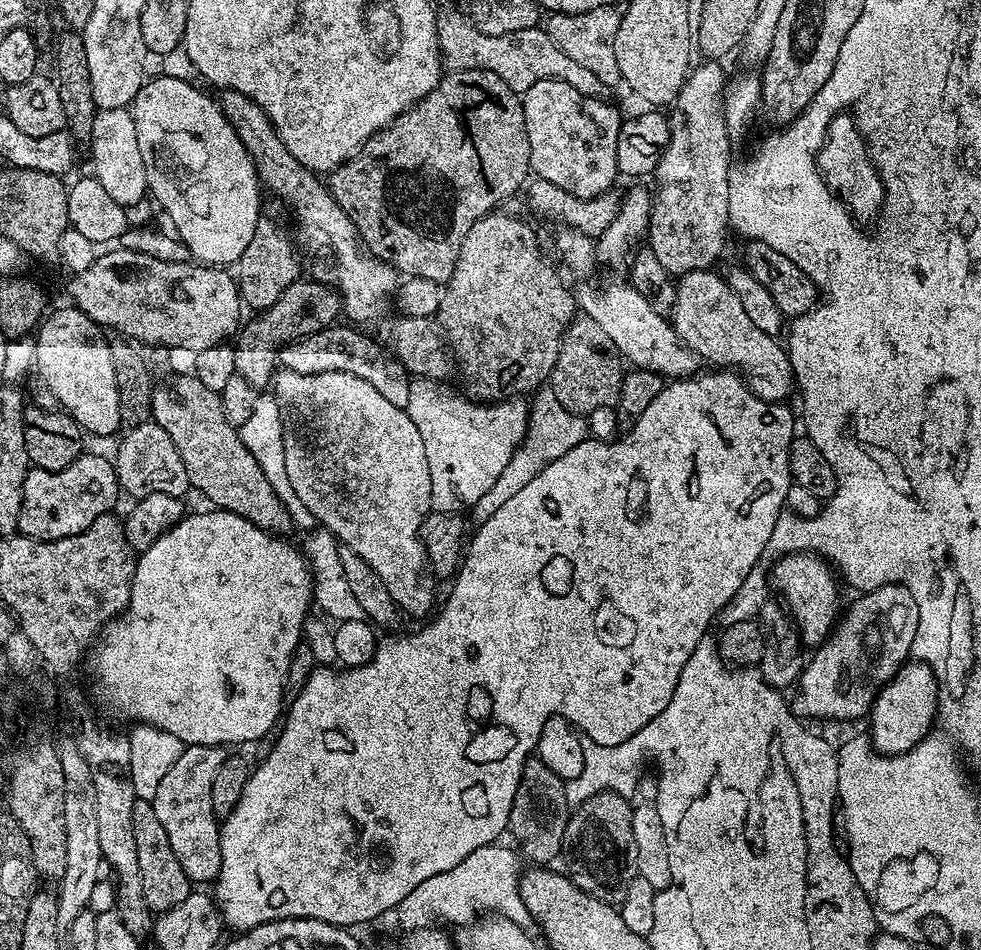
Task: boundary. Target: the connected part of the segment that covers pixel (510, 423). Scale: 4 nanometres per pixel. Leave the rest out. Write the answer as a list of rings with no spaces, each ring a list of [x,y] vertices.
[[[410,379],[410,398],[406,411],[410,422],[418,426],[418,434],[422,434],[422,446],[426,446],[426,466],[430,466],[433,509],[460,514],[473,508],[478,498],[482,498],[482,494],[486,494],[486,490],[490,490],[490,486],[498,482],[498,474],[506,470],[506,464],[510,462],[522,442],[524,431],[528,429],[529,405],[520,398],[487,404],[469,400],[463,395],[443,396],[436,388],[439,387],[435,380]]]

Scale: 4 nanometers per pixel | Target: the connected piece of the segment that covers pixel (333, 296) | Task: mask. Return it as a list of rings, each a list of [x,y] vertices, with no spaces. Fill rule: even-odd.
[[[301,278],[286,288],[278,302],[269,305],[258,318],[239,331],[235,343],[235,370],[254,389],[269,387],[279,363],[279,351],[286,345],[331,327],[342,312],[340,294],[330,285]]]

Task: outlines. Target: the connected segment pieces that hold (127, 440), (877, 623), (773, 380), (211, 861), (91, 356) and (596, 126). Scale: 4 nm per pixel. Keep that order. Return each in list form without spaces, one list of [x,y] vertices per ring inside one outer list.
[[[149,422],[137,428],[130,428],[119,437],[119,440],[120,445],[116,448],[116,456],[114,455],[114,467],[121,493],[129,492],[132,498],[150,494],[183,497],[184,491],[189,491],[186,466],[182,466],[182,454],[178,454],[178,446],[174,446],[174,438],[170,438],[170,434],[162,430],[162,426]]]
[[[883,584],[880,588],[874,588],[870,592],[860,592],[857,600],[843,609],[842,615],[837,619],[833,629],[828,633],[824,643],[815,649],[816,652],[812,656],[812,661],[803,665],[803,671],[798,677],[798,685],[800,684],[800,708],[808,716],[813,716],[816,720],[856,720],[859,716],[867,717],[870,709],[880,691],[901,668],[904,667],[906,661],[912,655],[912,643],[914,642],[914,634],[918,634],[918,606],[914,602],[914,594],[910,594],[910,590],[906,590],[900,584]]]
[[[700,269],[677,279],[670,323],[678,339],[703,361],[742,373],[748,388],[758,399],[772,403],[787,401],[796,386],[796,373],[785,347],[781,343],[779,345],[773,335],[754,326],[729,283],[720,274],[714,273]]]
[[[214,744],[185,746],[182,754],[178,754],[178,762],[162,777],[158,794],[154,794],[151,801],[154,814],[158,814],[166,834],[170,834],[174,858],[182,862],[182,870],[186,870],[188,879],[196,886],[204,886],[207,880],[208,883],[215,881],[220,872],[220,824],[214,814],[214,802],[210,802],[210,786],[214,786],[214,774],[218,774],[225,755],[225,749]]]
[[[75,306],[49,311],[35,333],[35,371],[40,371],[46,387],[59,407],[67,412],[85,433],[115,437],[121,431],[118,414],[118,386],[110,362],[108,340],[99,324]]]
[[[539,80],[522,93],[526,135],[530,142],[531,171],[567,194],[594,199],[609,191],[615,180],[616,147],[622,115],[604,98],[578,94],[564,80]]]

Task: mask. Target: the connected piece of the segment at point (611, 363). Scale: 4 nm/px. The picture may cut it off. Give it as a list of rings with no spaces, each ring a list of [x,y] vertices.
[[[585,314],[577,315],[560,340],[558,358],[550,377],[554,398],[575,416],[587,417],[588,412],[596,412],[599,408],[611,409],[620,397],[620,384],[624,381],[620,363],[622,357],[602,327]]]

